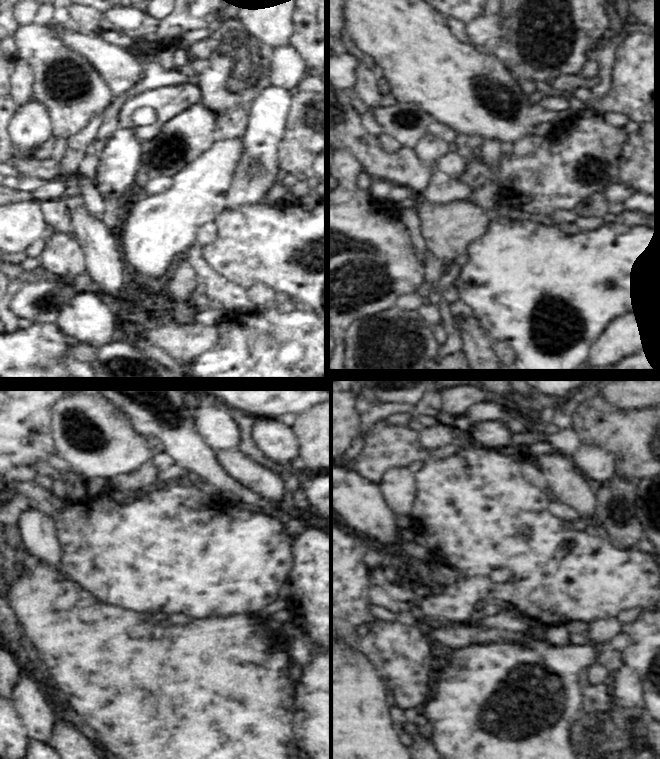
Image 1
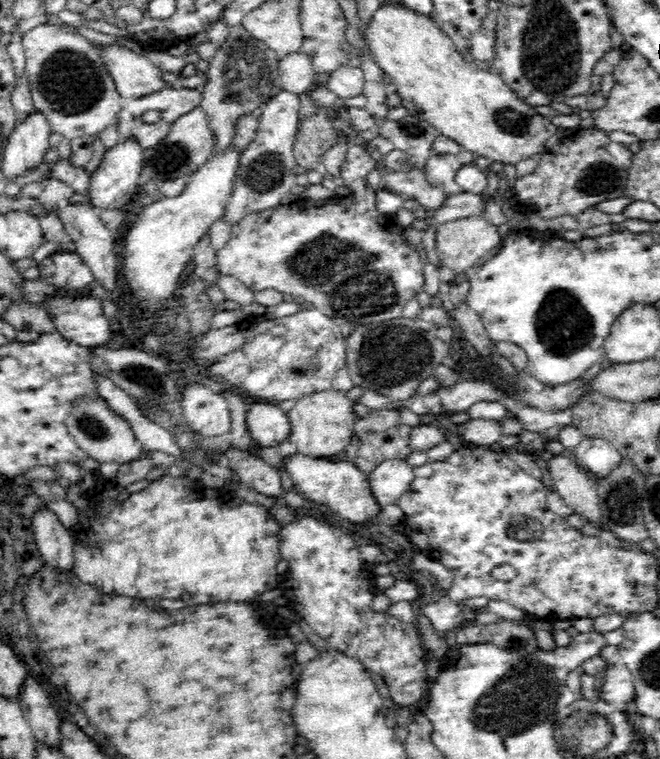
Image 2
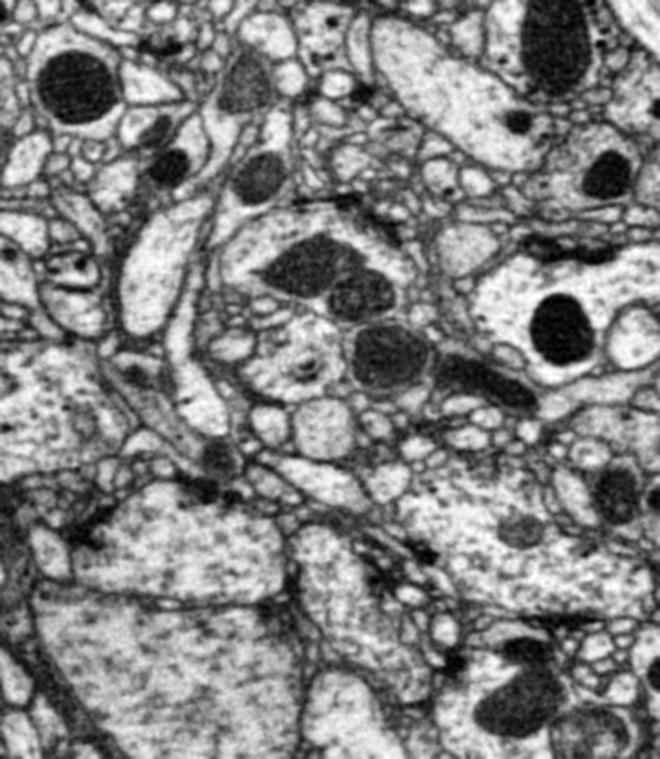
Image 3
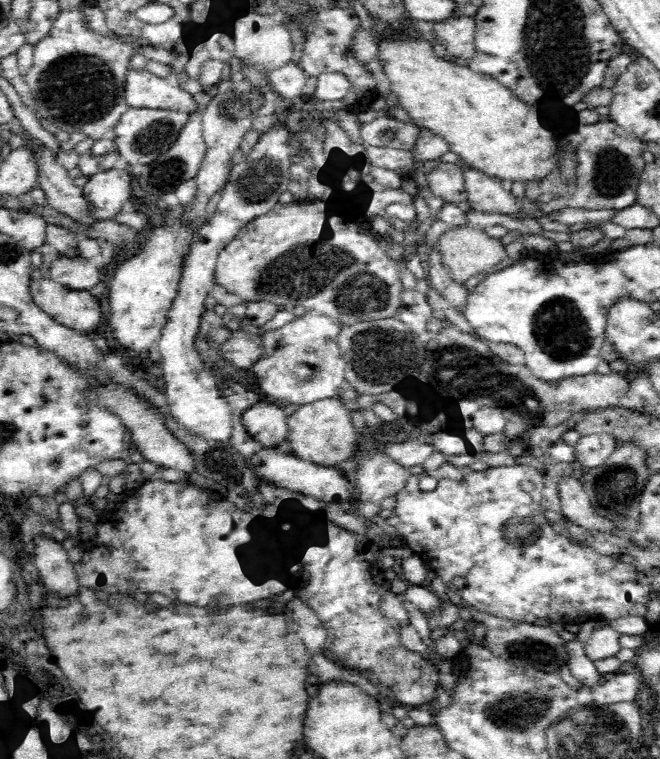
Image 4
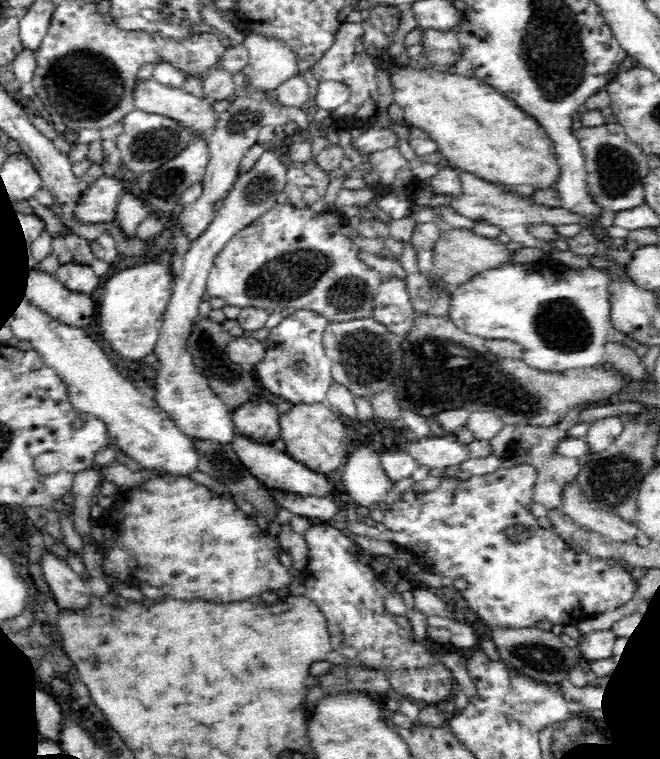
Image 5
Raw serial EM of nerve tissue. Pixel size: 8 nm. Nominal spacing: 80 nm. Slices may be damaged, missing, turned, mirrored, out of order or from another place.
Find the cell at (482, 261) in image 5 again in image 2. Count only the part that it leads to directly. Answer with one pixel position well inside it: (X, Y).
(460, 243)

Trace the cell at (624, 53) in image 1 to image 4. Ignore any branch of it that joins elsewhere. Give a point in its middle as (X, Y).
(642, 103)

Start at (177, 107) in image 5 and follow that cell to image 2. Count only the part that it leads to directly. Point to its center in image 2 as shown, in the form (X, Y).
(135, 76)

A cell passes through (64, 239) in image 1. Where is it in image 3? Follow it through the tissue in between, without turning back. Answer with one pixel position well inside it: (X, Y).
(75, 271)

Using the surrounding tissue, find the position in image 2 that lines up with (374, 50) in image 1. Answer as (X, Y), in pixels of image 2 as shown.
(388, 62)

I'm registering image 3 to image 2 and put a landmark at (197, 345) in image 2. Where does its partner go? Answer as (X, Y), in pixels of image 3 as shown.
(197, 346)

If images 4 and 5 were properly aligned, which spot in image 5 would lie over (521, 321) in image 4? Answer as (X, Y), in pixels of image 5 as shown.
(519, 317)

